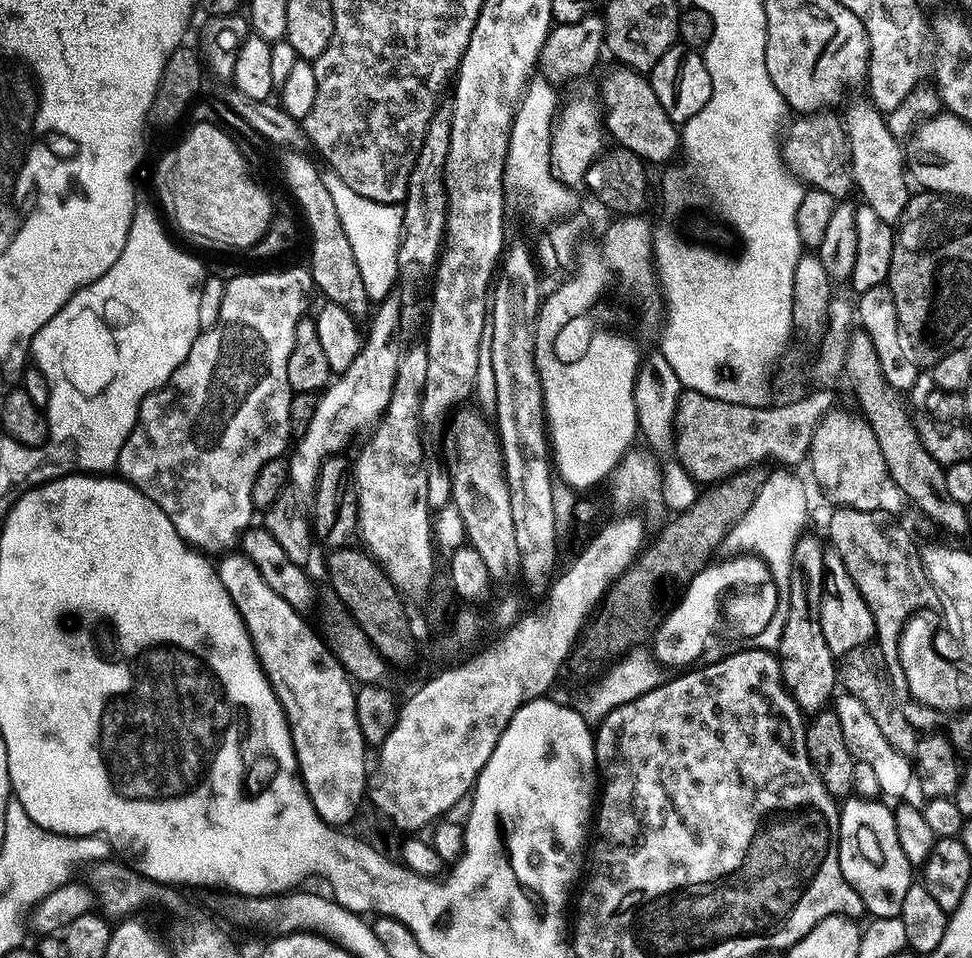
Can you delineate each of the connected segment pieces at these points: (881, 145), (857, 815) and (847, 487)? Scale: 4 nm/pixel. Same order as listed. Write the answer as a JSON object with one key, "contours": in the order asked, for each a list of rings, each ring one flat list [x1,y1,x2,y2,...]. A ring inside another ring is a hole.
{"contours":[[[871,102,854,105,848,113,843,113,842,123,844,131,848,134,848,145,852,155,852,182,858,196,860,192,859,199,868,204,870,210,874,210,874,214,878,214,878,218,895,225,903,217,910,195,910,189,908,189,910,180,906,175,905,149,902,147,901,141,894,134,890,134,885,113,878,111,875,104]],[[848,798,839,805,838,862,846,882,850,882,858,898,862,898,865,913,872,918,894,918,902,910,906,890,910,890,914,883,914,865,908,861,906,854,902,854,893,809,880,803,879,799]],[[829,410,820,417,812,435,810,464,812,460,812,476,816,484,829,496,833,505,854,510,881,511,884,500,884,484,888,480,888,467,882,458,882,449,878,447,878,438,874,438,874,430,870,430,863,415,852,412,836,412]]]}

